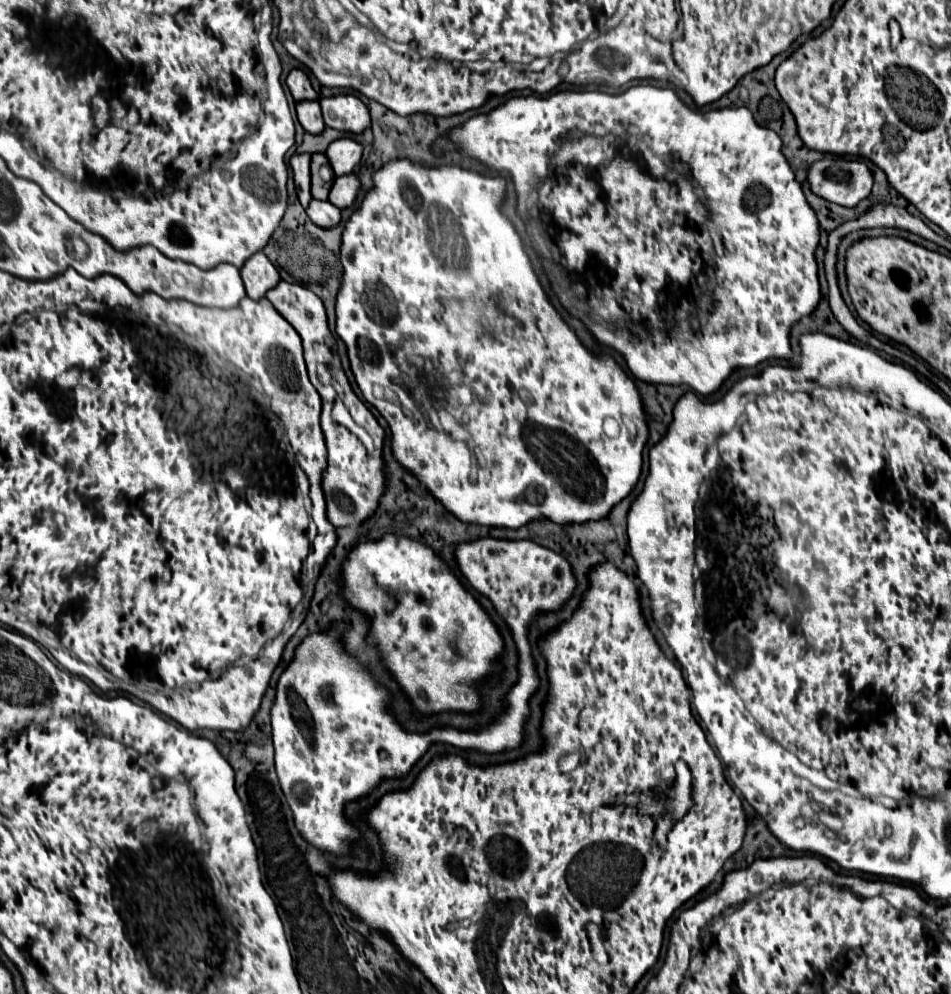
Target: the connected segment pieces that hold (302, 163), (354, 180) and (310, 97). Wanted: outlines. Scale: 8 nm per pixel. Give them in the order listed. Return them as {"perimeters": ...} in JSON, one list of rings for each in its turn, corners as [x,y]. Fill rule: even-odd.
{"perimeters":[[[[302,153],[302,155],[294,155],[290,159],[290,167],[294,171],[294,183],[296,183],[296,193],[298,193],[298,199],[304,207],[308,207],[308,203],[312,201],[312,195],[310,195],[310,161],[312,161],[312,155],[310,153]]],[[[350,173],[350,175],[342,175],[342,177],[336,177],[332,189],[330,189],[330,197],[328,201],[334,203],[336,207],[340,209],[346,209],[346,207],[352,207],[356,197],[358,197],[358,191],[360,191],[362,183],[360,179]]],[[[292,69],[290,75],[286,77],[286,85],[296,101],[318,101],[320,99],[318,91],[312,87],[308,75],[302,69]]]]}

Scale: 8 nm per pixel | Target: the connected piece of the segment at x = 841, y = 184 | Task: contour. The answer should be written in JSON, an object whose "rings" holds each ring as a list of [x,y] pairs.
{"rings":[[[822,159],[810,169],[810,187],[826,201],[856,207],[872,191],[874,177],[866,163],[858,159]]]}

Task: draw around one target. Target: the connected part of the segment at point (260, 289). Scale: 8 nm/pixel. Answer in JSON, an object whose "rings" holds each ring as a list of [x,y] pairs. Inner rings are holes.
{"rings":[[[262,251],[244,263],[240,273],[242,273],[246,293],[254,301],[262,299],[266,295],[266,291],[274,289],[280,281],[276,267],[270,263],[270,259]]]}

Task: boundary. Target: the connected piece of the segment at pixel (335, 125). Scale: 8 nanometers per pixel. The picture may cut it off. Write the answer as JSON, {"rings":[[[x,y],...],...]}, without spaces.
{"rings":[[[336,95],[320,99],[326,127],[350,133],[362,133],[370,127],[370,111],[354,95]]]}

